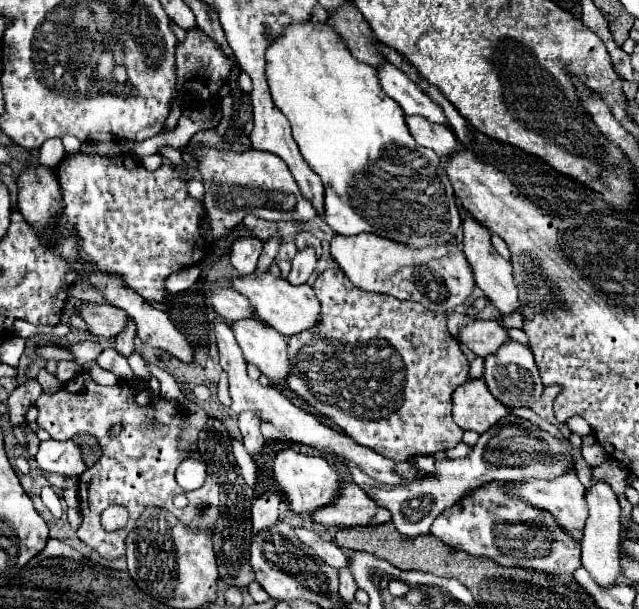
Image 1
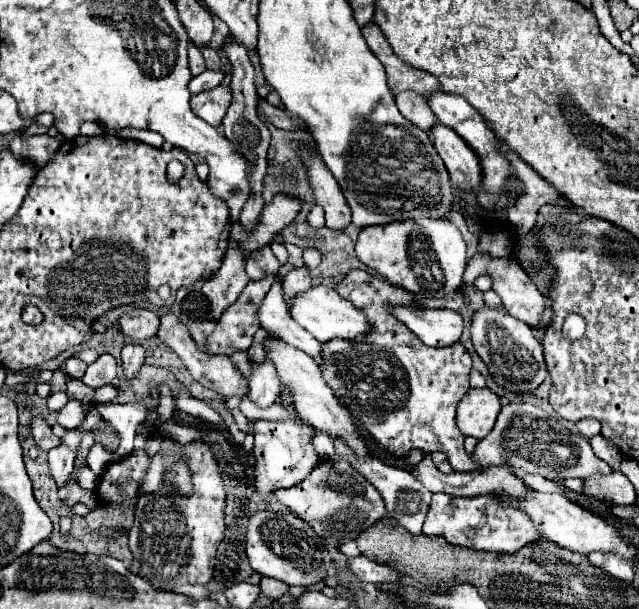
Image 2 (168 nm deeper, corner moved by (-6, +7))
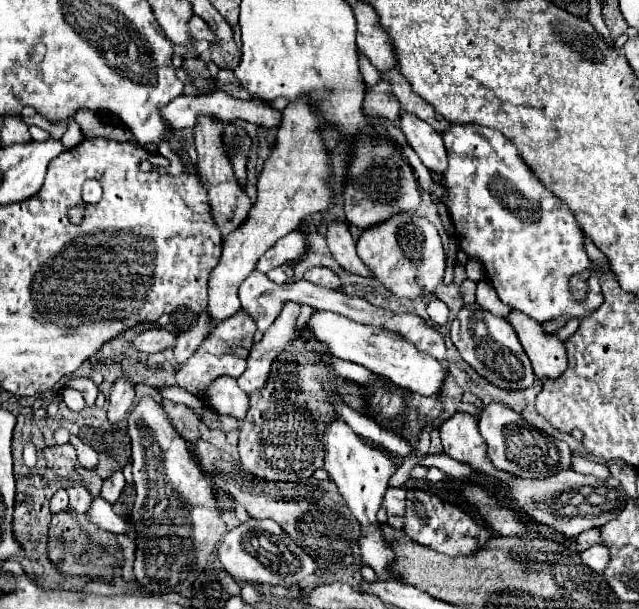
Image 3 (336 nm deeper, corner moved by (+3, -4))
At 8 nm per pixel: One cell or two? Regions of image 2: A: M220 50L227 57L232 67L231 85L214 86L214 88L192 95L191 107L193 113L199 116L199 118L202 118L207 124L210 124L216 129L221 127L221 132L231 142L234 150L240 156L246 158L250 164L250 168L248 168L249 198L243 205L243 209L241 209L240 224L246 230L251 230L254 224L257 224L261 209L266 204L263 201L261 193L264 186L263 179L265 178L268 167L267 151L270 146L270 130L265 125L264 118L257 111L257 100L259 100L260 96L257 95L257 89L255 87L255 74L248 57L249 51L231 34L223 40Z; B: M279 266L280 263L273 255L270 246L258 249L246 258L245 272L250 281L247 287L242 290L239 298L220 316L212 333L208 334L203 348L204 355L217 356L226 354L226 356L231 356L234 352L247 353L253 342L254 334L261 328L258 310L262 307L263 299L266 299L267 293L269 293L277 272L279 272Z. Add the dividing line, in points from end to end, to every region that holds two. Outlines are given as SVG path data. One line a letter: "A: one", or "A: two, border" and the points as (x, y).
A: two, border (230, 86), (231, 100), (221, 120), (221, 127)
B: two, border (275, 276), (269, 275), (263, 279), (252, 279), (250, 281)

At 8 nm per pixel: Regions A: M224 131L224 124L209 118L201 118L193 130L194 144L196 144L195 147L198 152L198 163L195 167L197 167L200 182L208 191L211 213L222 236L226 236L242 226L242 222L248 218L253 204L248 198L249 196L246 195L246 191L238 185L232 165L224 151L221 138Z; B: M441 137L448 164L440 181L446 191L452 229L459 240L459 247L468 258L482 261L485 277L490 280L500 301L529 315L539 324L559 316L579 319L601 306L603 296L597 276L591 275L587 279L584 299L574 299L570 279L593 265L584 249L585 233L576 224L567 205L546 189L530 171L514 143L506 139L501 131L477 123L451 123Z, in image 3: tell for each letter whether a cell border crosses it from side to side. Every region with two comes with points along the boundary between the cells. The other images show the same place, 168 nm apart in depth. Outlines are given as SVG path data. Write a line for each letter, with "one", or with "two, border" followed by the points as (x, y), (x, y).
A: one
B: one

